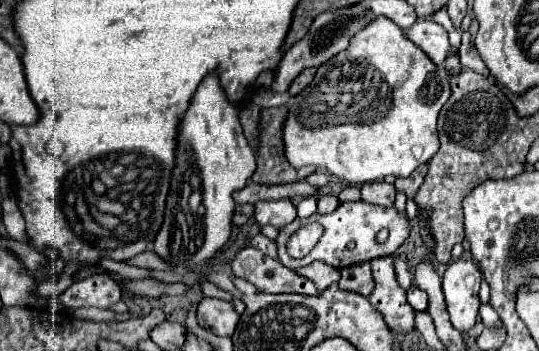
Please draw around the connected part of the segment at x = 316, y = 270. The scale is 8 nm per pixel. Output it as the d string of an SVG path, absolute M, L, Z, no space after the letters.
M314 261L314 263L308 265L308 267L300 267L300 269L296 269L296 273L298 273L298 275L302 273L302 277L310 279L320 291L328 289L330 285L338 283L338 279L340 279L340 271L324 265L322 261L318 261L318 263Z

